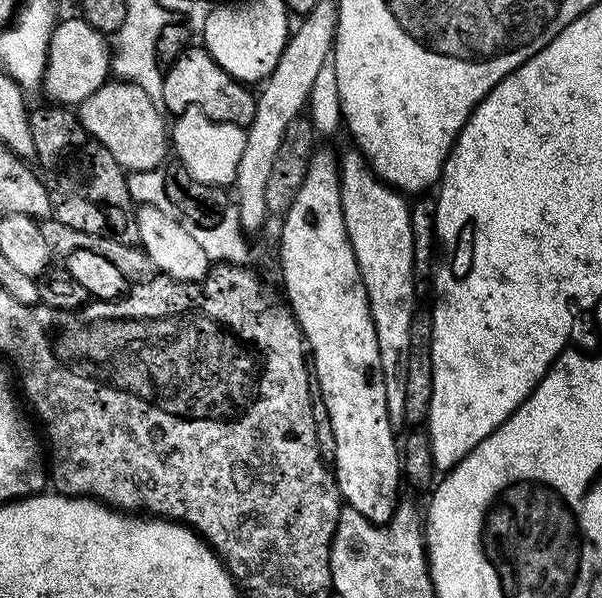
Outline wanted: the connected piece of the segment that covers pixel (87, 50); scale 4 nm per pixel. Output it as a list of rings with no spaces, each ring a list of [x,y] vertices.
[[[83,17],[75,18],[61,18],[57,22],[48,46],[48,64],[44,70],[42,91],[60,105],[81,104],[110,79],[109,40],[93,29]]]

